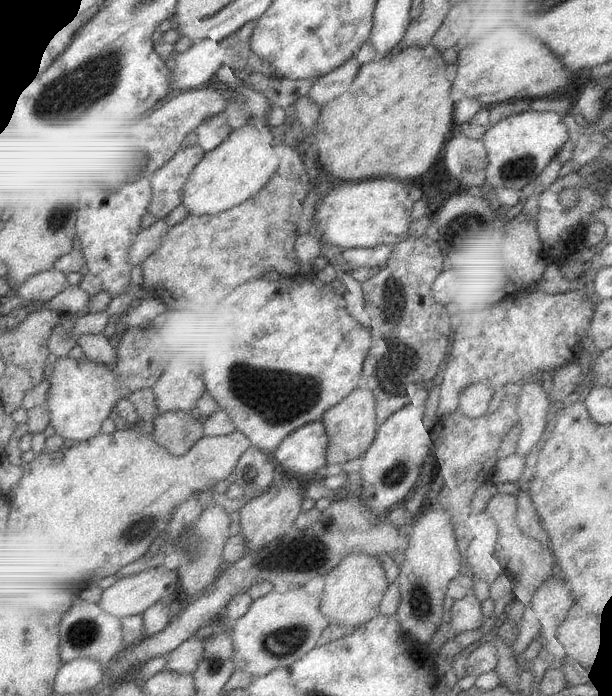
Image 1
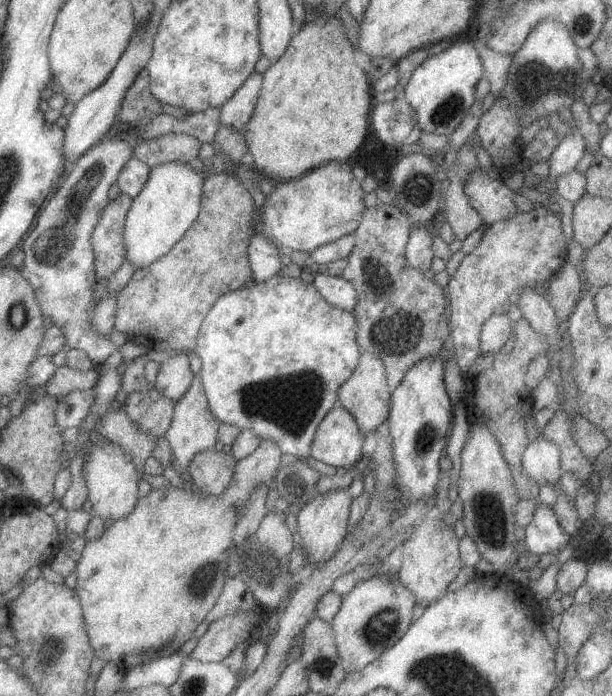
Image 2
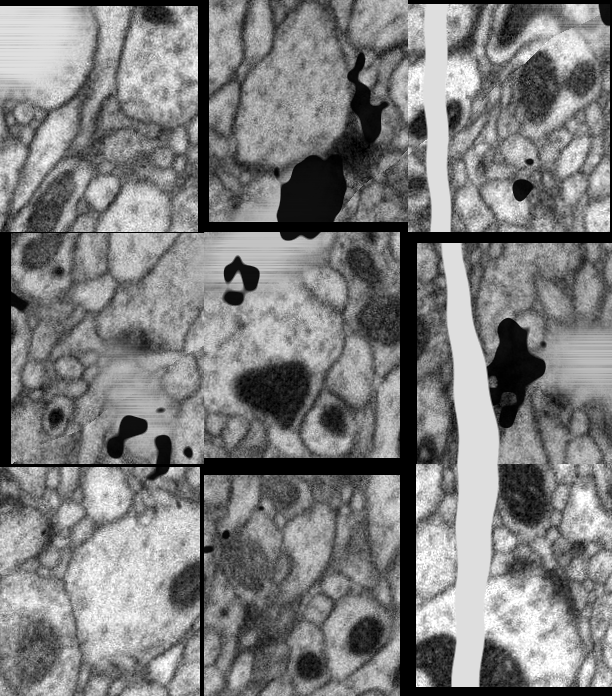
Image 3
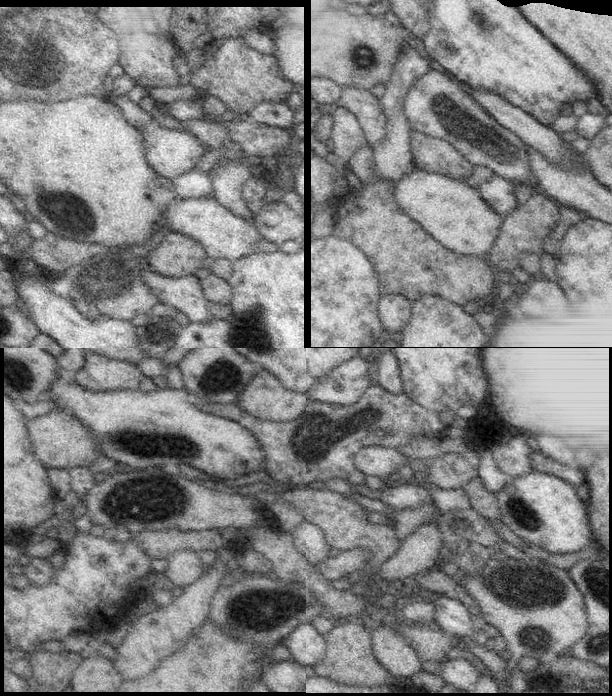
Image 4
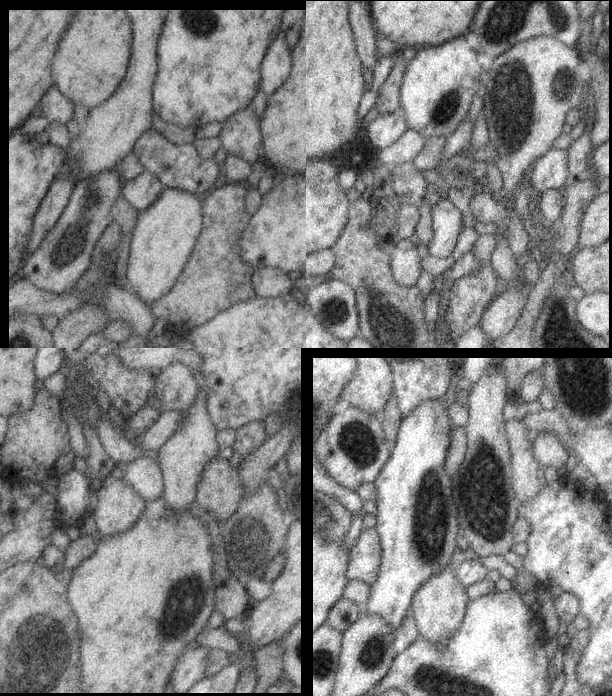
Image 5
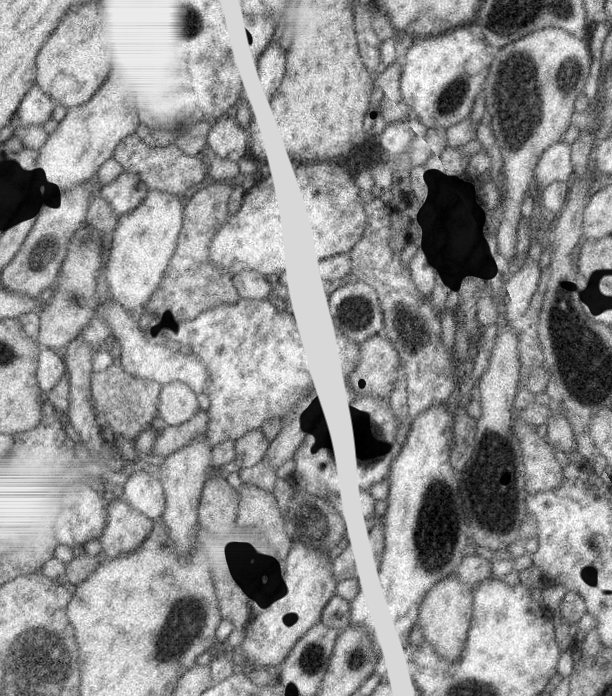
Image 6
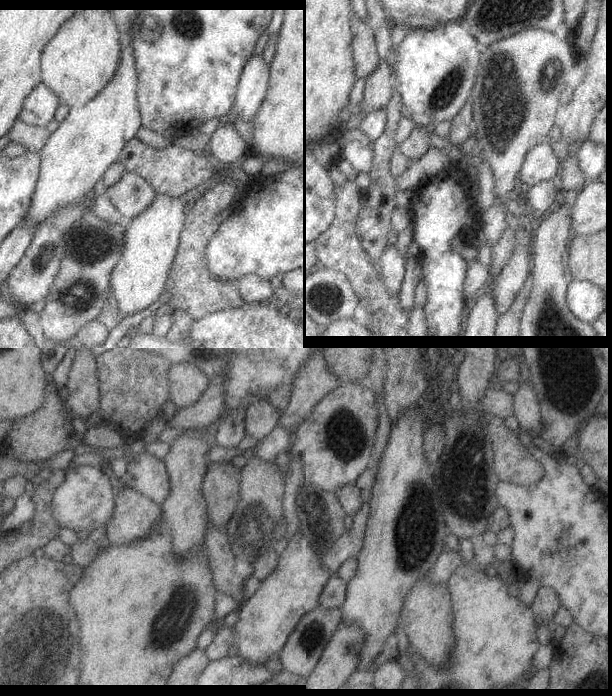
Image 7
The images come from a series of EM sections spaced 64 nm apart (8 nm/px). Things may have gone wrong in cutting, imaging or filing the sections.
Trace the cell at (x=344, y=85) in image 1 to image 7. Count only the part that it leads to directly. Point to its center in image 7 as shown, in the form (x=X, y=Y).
(x=228, y=147)

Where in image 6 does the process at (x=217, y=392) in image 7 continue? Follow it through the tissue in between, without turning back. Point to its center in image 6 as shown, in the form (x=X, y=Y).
(x=171, y=438)

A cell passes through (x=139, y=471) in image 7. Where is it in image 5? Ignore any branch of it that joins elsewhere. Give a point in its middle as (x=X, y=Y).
(x=145, y=475)

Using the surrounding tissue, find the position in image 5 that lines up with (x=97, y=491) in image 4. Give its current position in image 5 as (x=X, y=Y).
(x=485, y=550)

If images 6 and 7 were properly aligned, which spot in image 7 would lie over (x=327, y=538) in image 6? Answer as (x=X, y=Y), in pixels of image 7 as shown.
(x=326, y=522)

